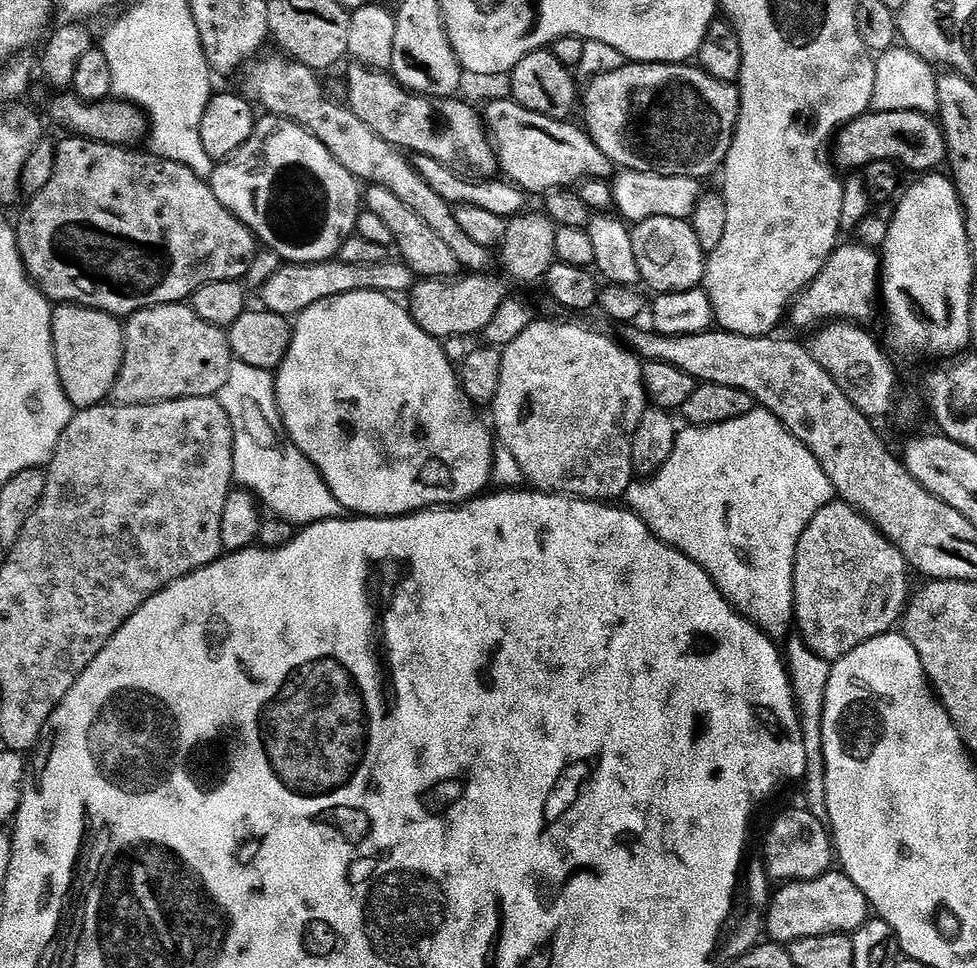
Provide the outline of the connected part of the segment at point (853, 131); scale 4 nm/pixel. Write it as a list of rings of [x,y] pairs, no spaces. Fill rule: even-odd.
[[[896,109],[889,112],[869,110],[855,117],[835,133],[837,169],[857,168],[863,170],[875,160],[899,162],[905,168],[913,168],[916,174],[931,173],[946,158],[944,129],[931,115],[914,109]],[[904,164],[905,166],[904,166]]]

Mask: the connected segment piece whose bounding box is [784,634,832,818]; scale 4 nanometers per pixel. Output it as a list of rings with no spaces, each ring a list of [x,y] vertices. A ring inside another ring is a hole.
[[[791,635],[784,646],[786,666],[792,681],[793,695],[797,701],[797,711],[800,714],[803,741],[806,749],[806,770],[804,771],[803,787],[808,787],[807,807],[815,816],[824,818],[828,815],[826,800],[825,758],[822,744],[822,720],[824,718],[825,692],[829,684],[831,661],[822,659],[816,652],[810,651],[802,636]]]

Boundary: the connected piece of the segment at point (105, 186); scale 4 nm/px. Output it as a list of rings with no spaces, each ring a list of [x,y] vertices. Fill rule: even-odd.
[[[75,134],[67,137],[69,140],[59,141],[56,144],[56,165],[50,182],[39,194],[27,201],[28,209],[18,223],[18,243],[20,245],[20,258],[24,261],[25,269],[41,292],[49,301],[61,304],[79,304],[82,308],[97,308],[117,318],[127,318],[136,312],[153,308],[159,304],[178,304],[187,301],[200,287],[219,280],[243,281],[248,275],[253,260],[258,255],[258,241],[255,234],[247,228],[240,219],[212,192],[211,183],[205,177],[194,174],[186,166],[173,160],[165,160],[159,154],[147,156],[144,150],[133,150],[128,146],[119,144],[104,144],[101,140],[89,140]]]

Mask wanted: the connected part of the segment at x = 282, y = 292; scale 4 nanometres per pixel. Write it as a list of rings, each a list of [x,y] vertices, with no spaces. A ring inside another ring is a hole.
[[[339,258],[317,264],[285,263],[259,289],[259,292],[264,298],[263,307],[267,311],[296,318],[310,306],[314,306],[314,302],[322,302],[326,298],[334,298],[351,292],[411,293],[414,273],[407,263],[399,263],[351,264]]]

